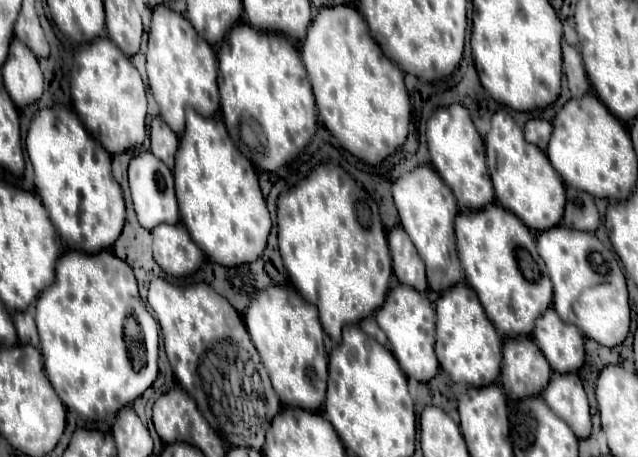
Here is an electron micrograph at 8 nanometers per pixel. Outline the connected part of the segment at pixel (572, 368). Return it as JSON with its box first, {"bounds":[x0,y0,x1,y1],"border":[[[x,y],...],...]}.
{"bounds":[535,307,585,373],"border":[[[549,307],[535,323],[535,341],[555,373],[577,373],[585,363],[583,333],[555,315]]]}

